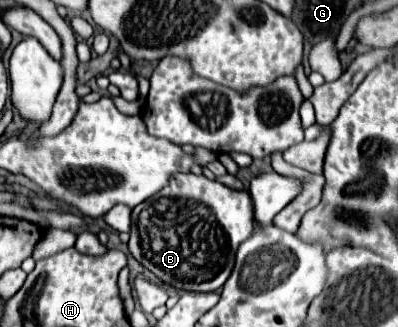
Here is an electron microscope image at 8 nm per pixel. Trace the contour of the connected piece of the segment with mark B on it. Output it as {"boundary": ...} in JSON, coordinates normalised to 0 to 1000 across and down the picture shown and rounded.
{"boundary":[[[470,526],[430,538],[425,569],[334,636],[324,765],[344,801],[435,881],[540,893],[585,826],[601,746],[631,716],[636,624],[616,581],[580,581],[545,550]]]}

